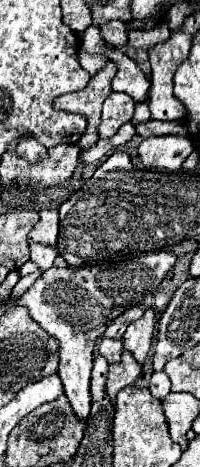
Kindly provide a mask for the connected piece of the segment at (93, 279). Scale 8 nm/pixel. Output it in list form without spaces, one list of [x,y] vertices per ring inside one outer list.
[[[150,252],[140,256],[140,268],[126,262],[82,268],[52,266],[32,284],[26,296],[22,296],[20,306],[26,306],[30,316],[60,342],[58,376],[62,378],[64,394],[68,396],[78,418],[88,418],[90,414],[90,374],[94,364],[94,344],[96,338],[102,336],[102,328],[106,328],[106,324],[110,324],[128,308],[154,296],[174,264],[174,252]]]

